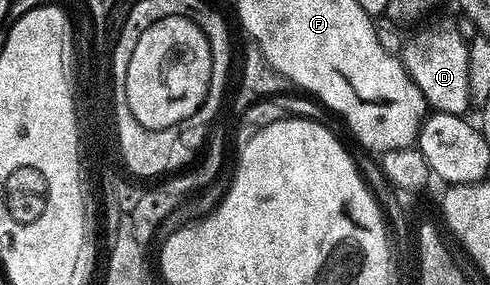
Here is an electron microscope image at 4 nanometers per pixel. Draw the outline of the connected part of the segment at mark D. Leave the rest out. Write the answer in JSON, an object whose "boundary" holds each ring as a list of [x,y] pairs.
{"boundary":[[[433,29],[423,31],[409,38],[402,44],[401,62],[403,68],[407,71],[407,76],[415,82],[417,89],[423,94],[423,99],[427,102],[428,108],[432,112],[440,111],[450,115],[468,114],[467,107],[472,106],[471,102],[471,85],[469,79],[469,43],[463,40],[455,29]]]}

